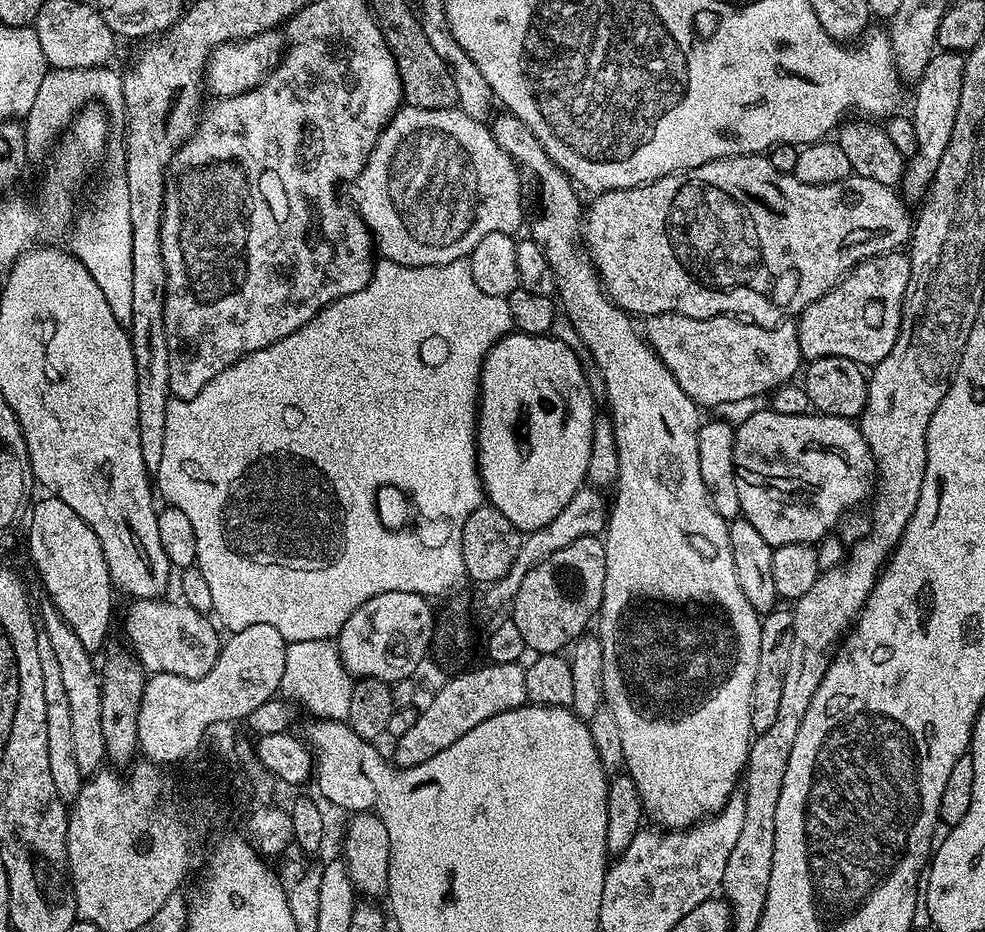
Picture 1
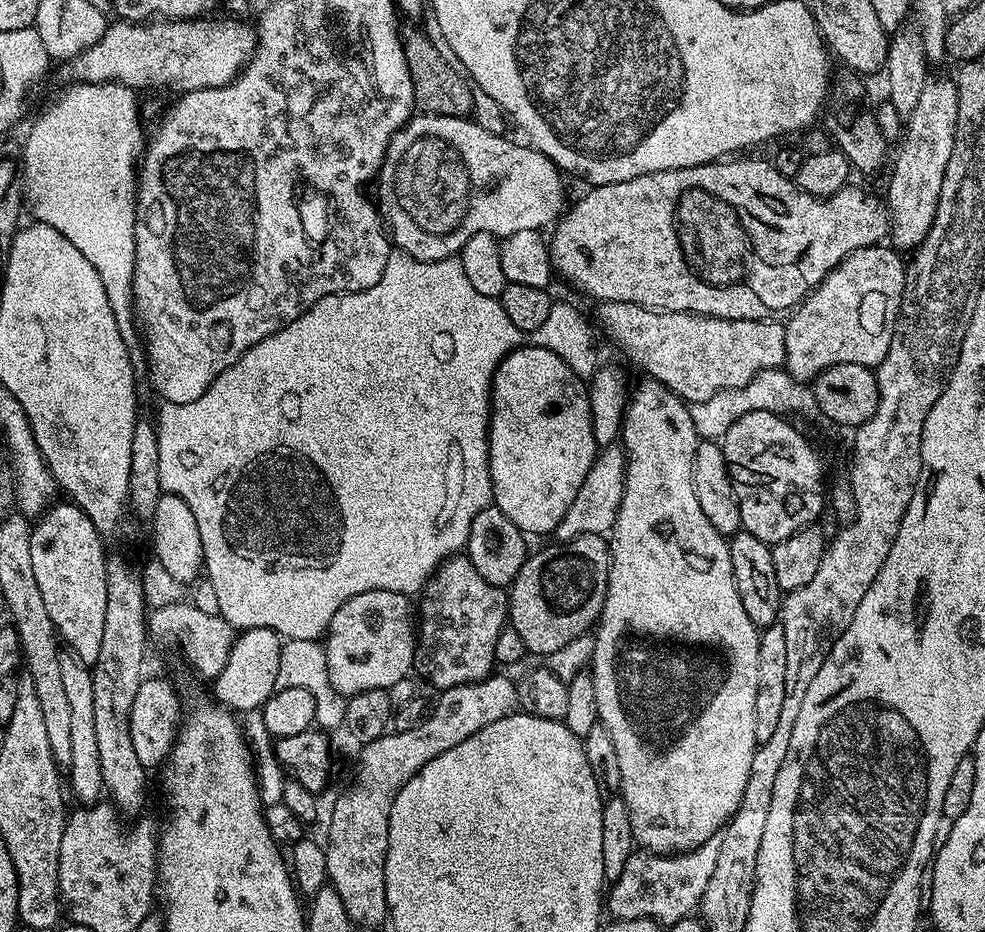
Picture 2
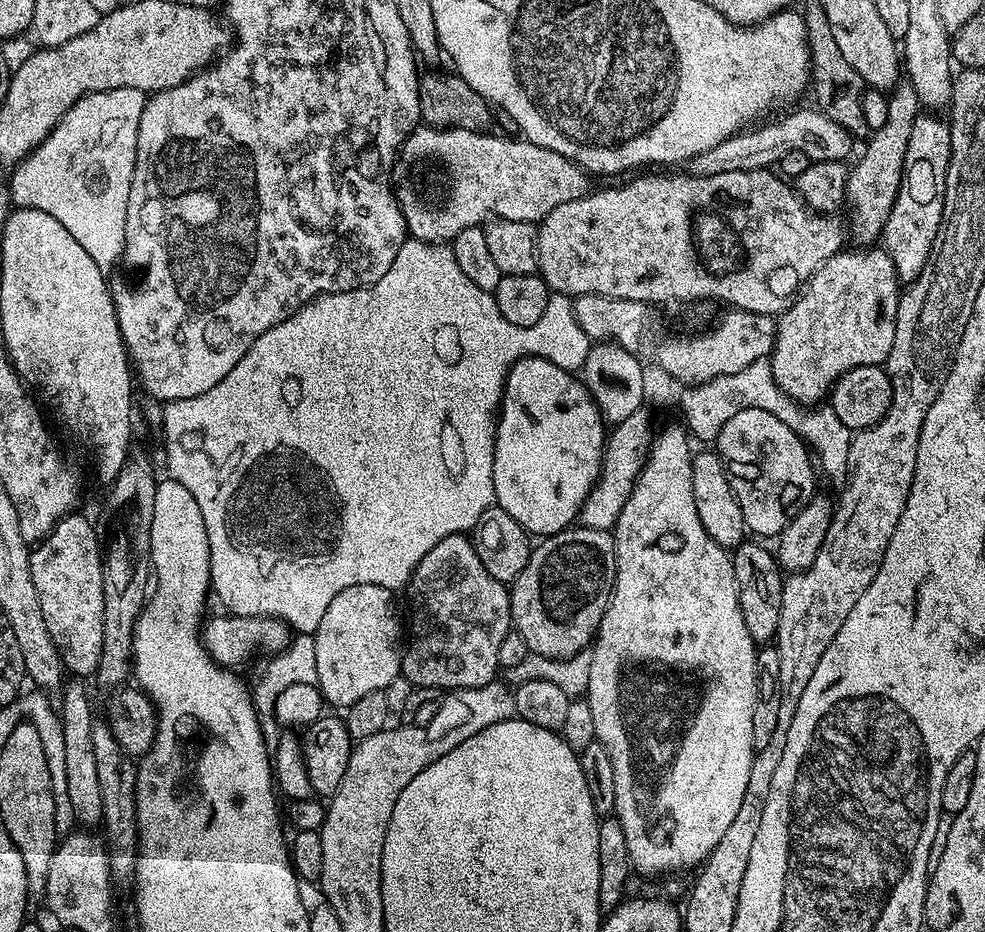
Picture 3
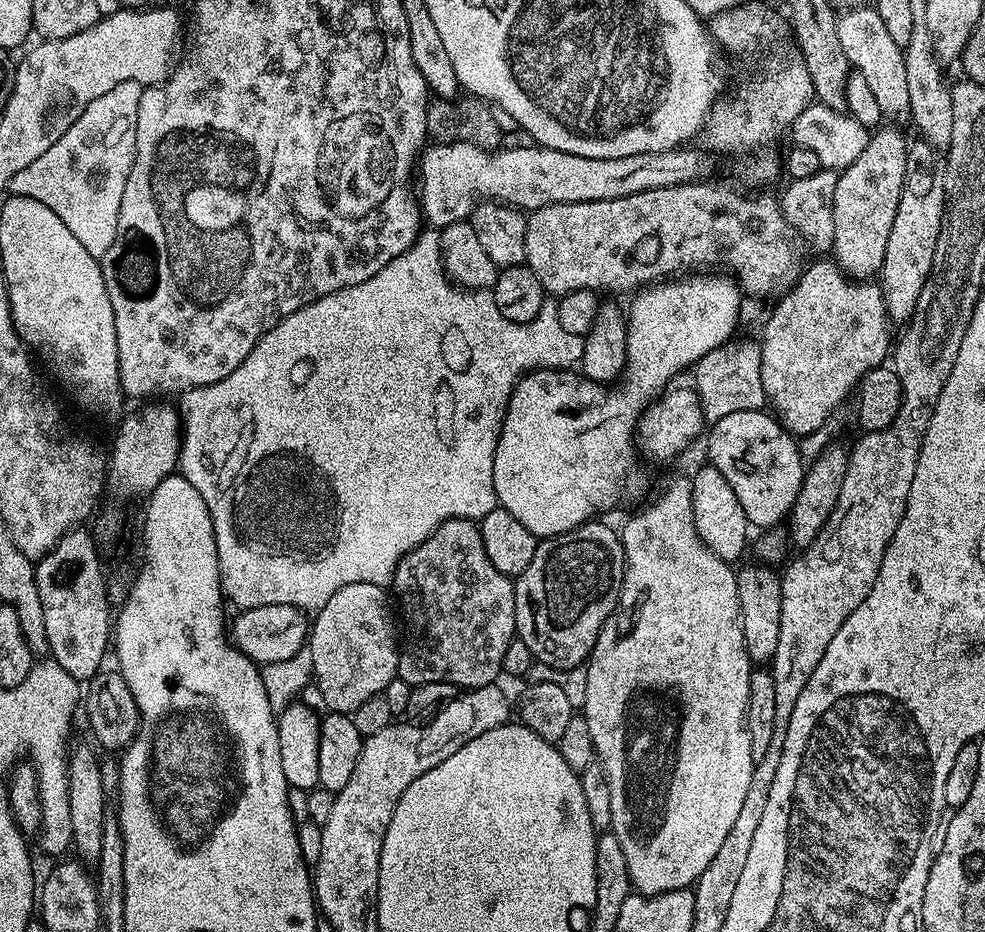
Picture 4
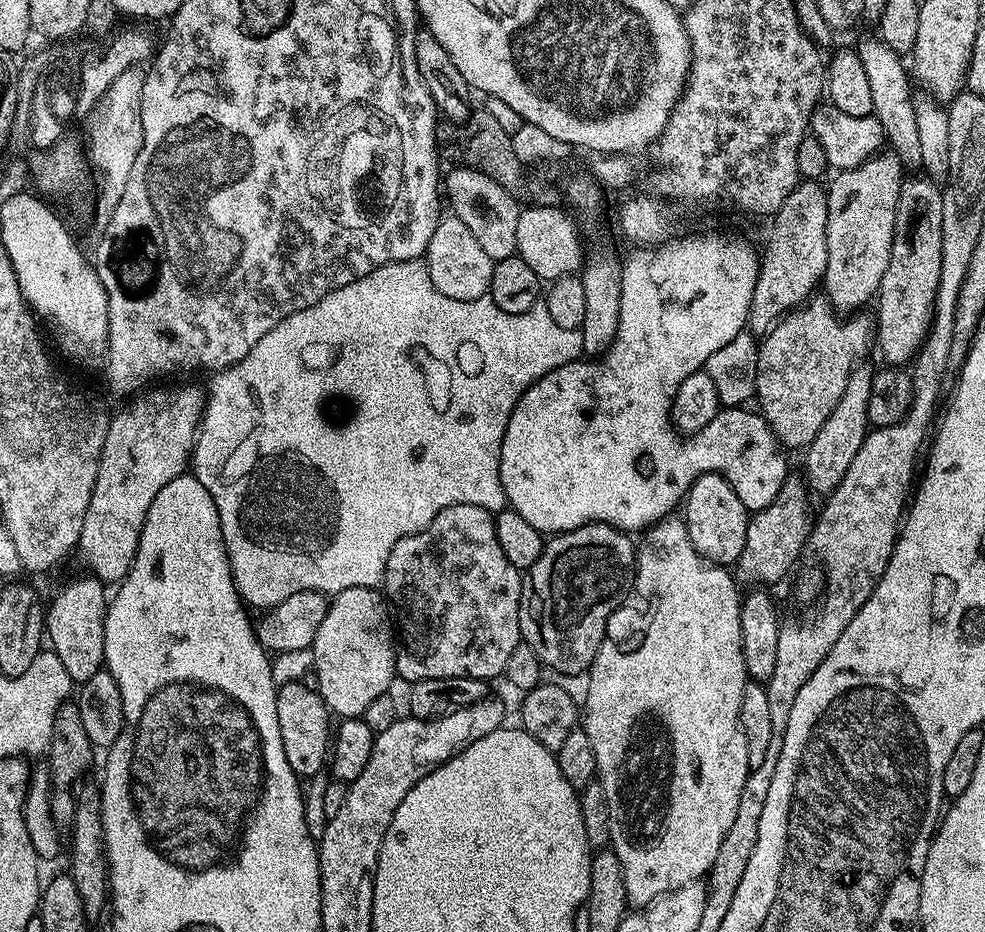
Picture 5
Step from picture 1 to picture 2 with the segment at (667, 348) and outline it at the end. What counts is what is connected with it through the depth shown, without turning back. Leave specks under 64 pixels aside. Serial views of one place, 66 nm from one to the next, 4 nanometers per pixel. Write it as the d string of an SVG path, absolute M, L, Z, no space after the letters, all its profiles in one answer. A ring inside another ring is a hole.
M634 302L597 303L596 316L604 332L649 377L656 379L689 405L710 399L726 389L736 389L748 384L764 369L781 367L785 358L784 324L778 320L726 319L717 316L697 316L695 312L662 312L643 308Z

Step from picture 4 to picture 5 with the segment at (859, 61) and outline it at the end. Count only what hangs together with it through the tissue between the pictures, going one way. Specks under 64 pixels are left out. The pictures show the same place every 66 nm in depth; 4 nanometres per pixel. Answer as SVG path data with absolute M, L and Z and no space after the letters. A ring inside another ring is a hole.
M878 38L864 40L861 44L857 43L855 49L858 58L862 60L863 69L866 70L866 78L870 82L870 95L874 101L872 115L884 127L884 139L887 147L899 156L900 163L905 169L919 169L922 155L921 143L918 142L917 121L913 104L913 81L910 79L910 72L905 61L894 50L890 50L890 46L886 46Z

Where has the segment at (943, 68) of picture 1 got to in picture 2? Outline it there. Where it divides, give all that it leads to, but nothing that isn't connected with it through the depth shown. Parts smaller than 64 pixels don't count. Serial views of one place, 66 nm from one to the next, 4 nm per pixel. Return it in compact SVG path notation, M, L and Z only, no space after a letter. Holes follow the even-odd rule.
M933 75L929 78L922 90L922 95L918 97L918 106L914 106L914 110L906 118L906 127L902 133L902 139L899 141L898 147L895 149L894 159L892 164L892 177L888 180L888 196L886 195L886 203L888 205L888 218L890 221L890 244L891 247L897 250L915 250L920 247L920 243L926 238L926 234L930 234L930 226L934 222L934 214L938 210L938 198L942 194L942 178L946 178L946 162L950 162L950 154L954 154L954 134L956 133L956 127L958 126L958 90L956 89L955 79L949 78L948 80L944 76Z

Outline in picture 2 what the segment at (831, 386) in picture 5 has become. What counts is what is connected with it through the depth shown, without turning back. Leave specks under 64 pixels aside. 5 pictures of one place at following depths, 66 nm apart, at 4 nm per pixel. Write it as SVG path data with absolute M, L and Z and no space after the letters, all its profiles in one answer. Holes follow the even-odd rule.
M873 246L854 250L809 296L805 296L787 317L783 367L801 382L812 382L820 372L838 363L862 363L875 366L890 350L896 319L900 316L900 297L904 295L906 260L891 246Z

